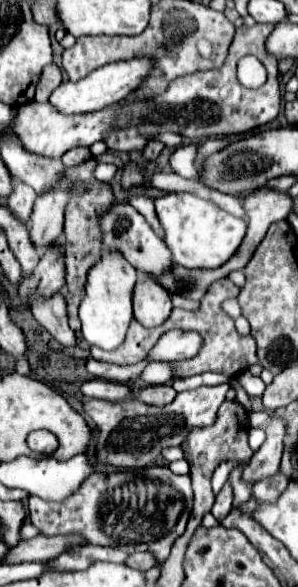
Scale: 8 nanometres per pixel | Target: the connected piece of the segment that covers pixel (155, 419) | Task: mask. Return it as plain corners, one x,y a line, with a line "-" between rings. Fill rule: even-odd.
220,384
220,386
202,386
190,392
180,392
172,404
162,408
138,402
134,398
122,402
106,402
94,398
88,400
84,404
84,410
100,430
100,436
96,440
98,464
112,466
112,468
130,468
130,470
154,466
162,448
180,446
186,434
194,426
214,424
216,412
220,404
226,400
228,390
230,384

